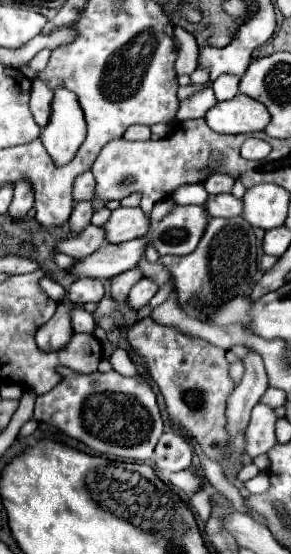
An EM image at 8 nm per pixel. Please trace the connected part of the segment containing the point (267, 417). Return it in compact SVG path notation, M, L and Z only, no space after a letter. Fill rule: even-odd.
M261 403L253 407L249 427L245 429L245 451L251 459L265 455L275 445L275 413L271 407L263 407Z

